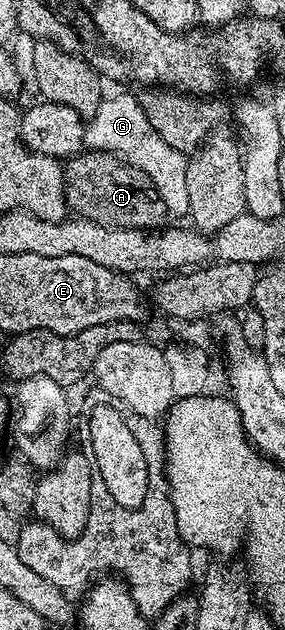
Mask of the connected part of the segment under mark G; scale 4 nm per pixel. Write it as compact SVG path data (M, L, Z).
M116 94L113 98L105 97L100 103L98 112L87 119L84 127L84 144L90 150L107 150L119 156L123 161L138 167L154 184L160 198L166 204L169 215L188 214L188 193L186 192L186 168L188 158L179 154L158 132L151 127L146 112L139 106L131 94Z

